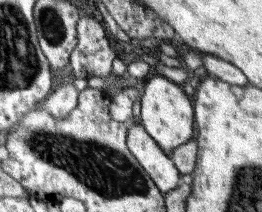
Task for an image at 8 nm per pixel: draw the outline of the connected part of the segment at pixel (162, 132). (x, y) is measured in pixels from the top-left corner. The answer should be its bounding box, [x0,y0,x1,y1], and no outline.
[140,74,194,157]

